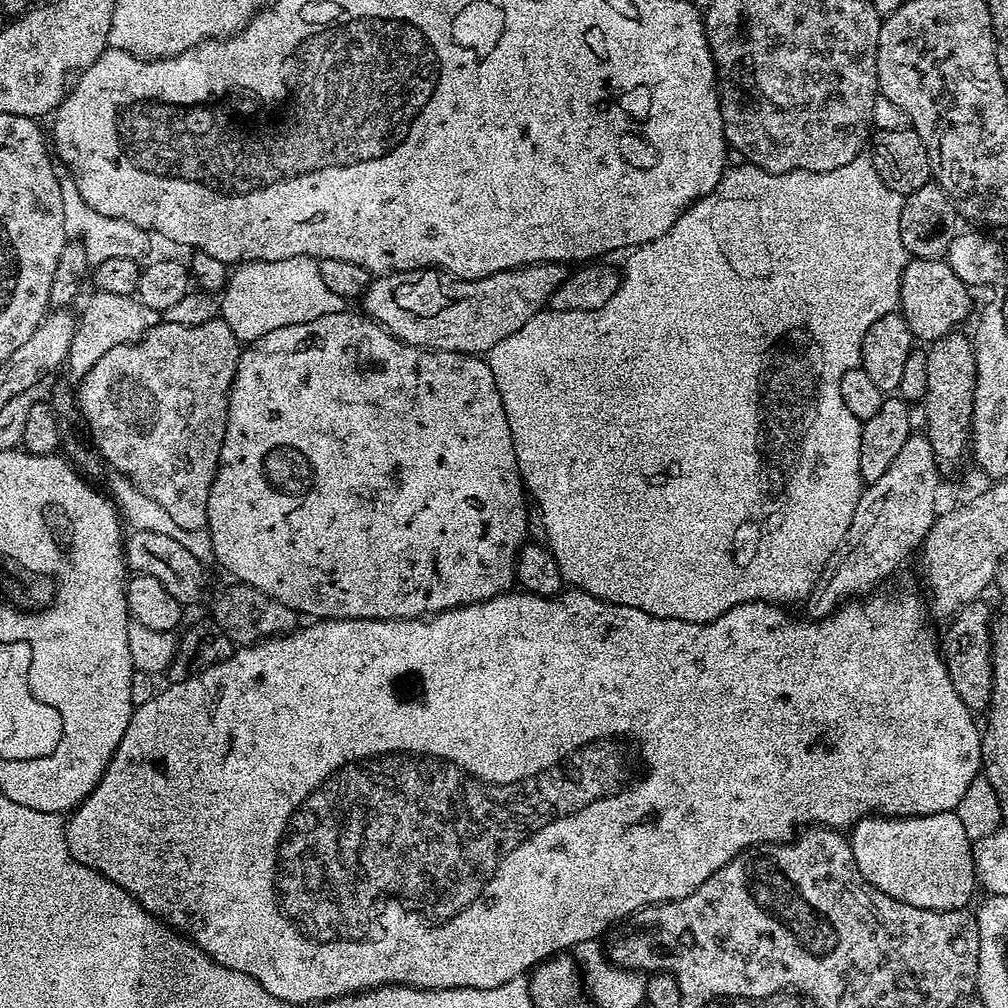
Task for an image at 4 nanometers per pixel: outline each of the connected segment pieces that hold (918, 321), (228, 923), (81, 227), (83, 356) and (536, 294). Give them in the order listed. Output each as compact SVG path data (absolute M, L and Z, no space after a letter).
M909 259L900 279L899 315L908 323L908 329L917 341L941 340L946 334L957 331L960 323L968 316L972 308L972 296L969 285L954 274L947 259L933 260Z
M509 590L509 591L507 591L507 592L503 592L503 593L502 593L502 595L501 595L501 596L495 596L495 597L494 597L494 598L490 598L490 599L489 599L489 600L483 600L483 601L482 601L482 602L474 602L474 603L473 603L473 604L467 604L467 605L466 605L466 606L462 606L462 607L461 607L461 608L451 608L451 609L450 609L450 610L446 610L446 611L445 611L445 612L437 612L437 613L435 613L435 614L432 614L432 615L429 615L429 616L428 616L428 617L427 617L427 618L421 618L421 619L418 619L418 620L321 620L321 619L317 619L317 620L316 620L316 621L315 621L315 622L308 622L308 623L305 623L305 624L308 624L308 625L306 625L306 626L305 626L305 628L304 628L304 625L303 625L303 626L300 626L300 627L297 627L297 629L296 629L296 631L295 631L295 632L285 632L285 633L284 633L284 635L283 635L283 636L273 636L273 637L272 637L272 639L270 639L270 640L259 640L259 642L257 642L257 644L245 644L245 645L243 645L243 646L240 646L240 647L237 647L237 648L236 648L236 649L235 649L235 651L233 651L233 652L232 652L232 653L231 653L231 654L230 654L230 655L229 655L229 656L228 656L228 657L226 657L226 659L225 659L225 660L223 660L223 661L222 661L222 662L218 662L218 663L217 663L217 664L211 664L211 665L210 665L210 666L209 666L209 667L208 667L208 668L203 668L203 670L202 670L202 671L201 671L201 672L197 672L197 673L195 673L195 674L193 674L193 675L191 675L191 676L188 676L188 677L186 677L186 678L185 678L185 679L184 679L184 680L183 680L183 681L182 681L182 682L178 682L178 683L177 683L177 684L173 684L173 683L169 683L169 684L168 684L168 685L167 685L167 687L168 687L168 688L164 688L164 689L162 689L162 687L161 687L161 688L160 688L160 689L159 689L159 691L157 691L157 692L156 692L156 693L155 693L155 696L153 696L153 697L152 697L152 698L150 698L150 702L145 702L145 703L143 703L143 704L142 704L142 705L138 705L138 706L136 706L136 707L133 707L133 710L132 710L132 717L131 717L131 718L130 718L130 726L126 726L126 734L122 734L122 742L121 742L121 743L120 743L120 745L119 745L119 746L118 746L118 750L117 750L117 751L116 751L116 753L115 753L115 754L114 754L114 758L110 758L110 766L106 766L106 770L105 770L105 771L104 771L104 773L103 773L103 774L102 774L102 778L101 778L101 779L100 779L100 781L99 781L99 782L98 782L98 786L94 786L94 790L93 790L93 791L92 791L92 792L91 792L91 793L90 793L90 795L88 795L88 797L87 797L87 798L86 798L86 799L84 799L84 800L83 800L83 801L82 801L82 803L80 803L80 805L79 805L79 806L77 806L77 807L76 807L76 808L73 808L73 809L72 809L72 811L71 811L71 813L70 813L70 815L69 815L69 816L68 816L68 817L67 817L67 820L66 820L66 835L67 835L67 838L68 838L68 845L69 845L69 846L70 846L70 854L71 854L71 855L72 855L72 856L73 856L73 858L75 858L75 859L76 859L76 860L77 860L77 861L78 861L78 862L79 862L79 863L80 863L80 864L84 864L84 865L85 865L85 866L86 866L86 867L88 867L88 868L93 868L93 869L94 869L94 871L95 871L95 872L100 872L100 873L101 873L101 874L103 874L103 875L104 875L104 876L105 876L105 877L106 877L106 878L110 878L110 882L114 882L114 883L115 883L115 884L117 884L117 885L118 885L118 886L122 886L122 887L123 887L123 888L124 888L124 889L125 889L125 890L127 890L127 891L128 891L128 893L129 893L129 894L130 894L130 895L132 895L132 896L133 896L133 898L135 898L135 900L137 900L137 902L139 902L139 903L140 903L140 905L142 905L142 906L143 906L143 907L144 907L144 909L146 909L146 911L148 911L148 912L150 912L150 913L152 913L152 915L153 915L153 916L158 916L158 917L160 917L160 919L161 919L161 920L163 920L163 921L164 921L164 923L165 923L165 924L167 924L167 925L169 925L169 926L171 926L171 927L173 927L173 928L175 928L175 929L177 929L177 930L179 930L179 931L180 931L180 932L181 932L181 933L183 933L183 935L185 935L185 936L187 936L187 937L188 937L188 939L189 939L189 940L191 940L191 941L192 941L192 943L193 943L193 944L196 944L196 945L197 945L197 946L199 946L199 947L200 947L200 948L201 948L201 950L203 950L203 952L205 952L205 954L207 954L207 955L208 955L208 956L210 956L210 957L211 957L211 958L212 958L212 960L213 960L213 961L214 961L214 962L218 962L218 963L219 963L219 964L221 964L221 965L222 965L222 966L226 966L226 967L227 967L227 968L230 968L230 969L232 969L232 970L238 970L238 971L239 971L239 972L241 972L241 973L242 973L242 974L250 974L250 978L254 978L254 979L255 979L255 980L257 980L257 982L259 982L259 983L260 983L260 984L261 984L261 985L262 985L262 987L264 987L264 989L266 989L266 991L268 991L268 992L269 992L269 993L270 993L270 994L274 994L274 998L278 998L278 999L279 999L279 1000L281 1000L281 1001L282 1001L282 1002L286 1002L286 1003L287 1003L287 1004L289 1004L289 1006L296 1006L296 1004L312 1004L312 1006L316 1006L316 1005L319 1005L319 1003L320 1003L320 1001L321 1001L321 1000L336 1000L336 999L338 999L338 998L339 998L339 997L340 997L340 996L350 996L350 995L353 995L353 994L355 994L355 993L357 993L357 992L366 992L366 991L368 991L368 989L369 989L369 988L379 988L379 987L381 987L381 986L383 986L383 985L385 985L385 984L407 984L407 985L408 985L408 987L410 987L410 988L493 988L493 987L494 987L494 986L502 986L502 985L503 985L503 984L505 984L505 983L506 983L506 982L510 982L510 981L511 981L511 980L519 980L519 979L521 979L521 977L523 977L523 976L524 976L524 975L525 975L525 973L527 973L527 972L528 972L528 971L529 971L529 970L531 970L531 969L533 969L533 968L535 968L535 967L536 967L536 965L538 965L538 964L541 964L541 963L542 963L542 962L543 962L543 961L544 961L544 960L549 960L549 959L550 959L550 957L551 957L551 956L555 956L555 955L557 955L557 954L564 954L564 953L567 953L567 952L568 952L568 951L569 951L569 950L572 950L572 949L575 949L575 947L576 947L576 945L577 945L577 944L587 944L587 943L589 943L589 942L596 942L596 939L598 939L598 938L599 938L599 936L600 936L600 935L602 935L602 934L603 934L603 932L604 932L604 931L606 931L606 932L605 932L605 933L607 933L607 932L608 932L608 931L609 931L609 929L611 929L611 928L612 928L612 927L613 927L613 925L615 925L615 924L616 924L616 923L617 923L617 922L623 922L623 921L625 921L625 920L627 920L627 919L628 919L628 917L629 917L629 916L632 916L632 915L633 915L633 914L635 914L635 912L641 912L641 910L642 910L642 909L644 909L644 908L648 908L648 907L649 907L649 906L651 906L651 905L652 905L652 904L665 904L665 903L666 903L666 902L674 902L674 901L675 901L675 900L677 900L677 899L678 899L678 898L686 898L686 894L694 894L694 890L698 890L698 886L702 886L702 882L706 882L706 878L710 878L710 874L714 874L714 873L715 873L715 872L717 872L717 871L718 871L718 870L722 870L722 866L726 866L726 862L730 862L730 861L731 861L731 860L733 860L733 859L734 859L734 857L735 857L735 856L737 856L737 855L738 855L738 854L739 854L739 853L740 853L740 852L744 852L744 851L745 851L745 850L747 850L747 849L748 849L748 848L750 848L750 847L753 847L753 846L759 846L759 845L761 845L761 844L774 844L774 843L777 843L777 842L788 842L788 841L791 841L791 840L792 840L792 839L793 839L793 837L795 837L795 836L796 836L796 835L797 835L797 832L798 832L798 830L800 830L800 829L803 829L803 828L804 828L804 827L805 827L805 826L819 826L819 827L822 827L822 828L834 828L834 829L837 829L837 830L848 830L848 829L851 829L851 827L852 827L852 825L853 825L853 824L857 824L857 822L859 822L859 821L860 821L860 820L863 820L863 819L864 819L864 817L865 817L865 816L875 816L875 815L877 815L877 814L879 814L879 815L881 815L881 816L922 816L922 817L925 817L925 818L927 818L927 817L928 817L928 816L929 816L929 815L930 815L930 814L942 814L942 813L943 813L943 812L951 812L951 813L955 813L955 812L956 812L956 811L957 811L957 808L958 808L958 806L959 806L959 804L960 804L960 803L961 803L961 802L962 802L962 800L963 800L963 796L964 796L964 795L965 795L965 794L966 794L966 792L967 792L967 791L968 791L968 790L969 790L969 788L970 788L970 786L971 786L971 784L972 784L972 783L973 783L973 782L975 782L975 780L976 780L976 779L978 779L978 777L979 777L979 776L980 776L980 775L981 775L981 772L982 772L982 765L981 765L981 763L980 763L980 737L981 737L981 735L982 735L982 728L981 728L981 725L980 725L980 724L979 724L979 723L977 723L977 724L975 724L975 722L974 722L974 721L972 721L972 720L975 720L975 719L974 719L974 714L973 714L973 712L971 712L971 711L970 711L970 710L969 710L969 708L968 708L968 707L967 707L967 706L966 706L966 702L962 702L962 698L958 698L958 690L954 690L954 682L950 682L950 678L949 678L949 677L948 677L948 668L947 668L947 667L946 667L946 665L945 665L945 664L944 664L944 657L943 657L943 655L942 655L942 652L941 652L941 649L940 649L940 648L939 648L939 647L938 647L938 640L937 640L937 637L936 637L936 640L935 640L935 638L934 638L934 637L932 637L932 632L931 632L931 630L930 630L930 629L928 629L928 620L929 620L929 621L930 621L930 612L929 612L929 609L928 609L928 608L927 608L927 607L926 607L926 604L925 604L925 601L924 601L924 600L923 600L923 599L921 599L921 600L922 600L922 601L920 601L920 600L919 600L919 598L918 598L918 597L916 597L916 596L915 596L915 594L914 594L914 593L912 593L912 592L904 592L904 593L902 593L902 594L901 594L901 596L872 596L872 597L870 597L870 598L869 598L869 600L864 600L864 601L862 601L862 602L861 602L861 604L859 604L859 602L858 602L858 601L856 601L856 598L852 598L852 599L849 599L849 600L848 600L848 601L847 601L847 602L845 602L845 603L843 603L843 604L841 604L841 605L840 605L840 607L839 607L839 608L837 608L837 609L836 609L836 611L835 611L835 612L833 612L833 613L832 613L832 615L830 615L830 616L825 616L825 617L824 617L824 619L823 619L823 620L817 620L817 621L815 621L815 620L813 620L813 619L811 619L811 618L803 618L803 619L804 619L804 620L791 620L791 618L790 618L790 617L788 617L788 616L787 616L787 614L786 614L786 613L784 613L784 611L785 611L785 609L784 609L784 608L783 608L783 607L781 607L781 605L779 605L779 604L774 604L774 603L771 603L771 602L769 602L769 601L767 601L767 600L755 600L755 601L754 601L754 602L746 602L746 603L745 603L745 604L739 604L739 605L738 605L738 606L734 606L734 607L733 607L733 608L731 608L731 609L730 609L730 610L726 610L726 614L722 614L722 615L721 615L721 616L719 616L719 617L718 617L718 618L714 618L714 619L713 619L713 620L712 620L712 621L711 621L711 622L709 622L709 624L695 624L695 623L694 623L694 622L686 622L686 621L685 621L685 620L667 620L667 619L666 619L666 618L658 618L658 617L657 617L657 616L655 616L655 615L654 615L654 614L646 614L646 610L638 610L638 609L637 609L637 608L635 608L635 607L634 607L634 606L622 606L622 605L621 605L621 604L611 604L611 603L610 603L610 602L606 602L606 601L605 601L605 600L603 600L603 599L602 599L602 598L594 598L594 594L590 594L590 593L589 593L589 592L581 592L581 591L579 591L579 590L568 590L568 593L566 593L566 592L567 592L567 591L565 591L565 592L564 592L564 593L563 593L563 594L557 594L557 595L555 595L555 596L535 596L535 595L534 595L534 594L533 594L533 592L526 592L526 591L523 591L523 590Z
M59 173L58 178L59 189L62 193L62 212L66 234L70 240L80 241L83 245L89 265L95 266L111 258L130 258L137 262L146 258L144 256L149 254L152 246L151 233L126 219L110 218L88 207L71 173Z
M97 291L91 295L83 316L80 316L66 361L77 376L88 373L97 360L115 345L131 344L140 340L160 318L159 313L142 303L139 297Z
M560 262L528 264L525 268L511 268L477 280L462 280L438 268L421 268L418 272L389 272L373 279L363 294L362 305L363 311L389 334L415 348L427 348L433 352L487 354L491 348L498 346L498 342L502 342L502 338L510 338L510 334L522 330L522 326L526 326L534 314L545 311L554 290L558 290L565 275L565 265Z

